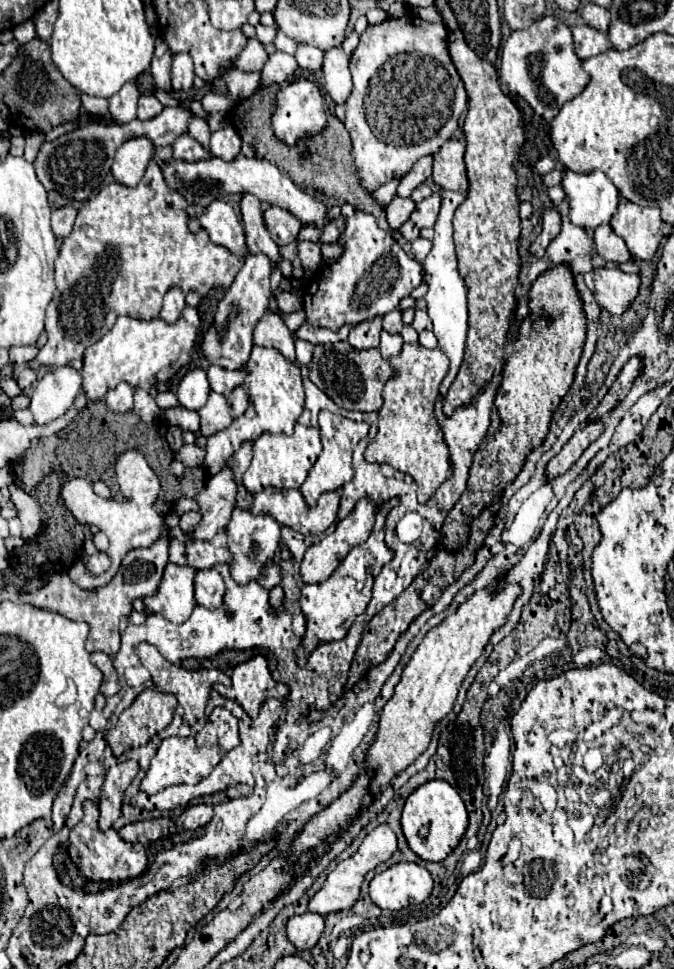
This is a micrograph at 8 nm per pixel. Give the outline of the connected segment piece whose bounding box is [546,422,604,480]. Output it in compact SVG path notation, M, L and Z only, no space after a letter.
M590 422L578 434L574 434L564 444L564 448L546 464L546 478L552 480L552 478L564 474L582 456L582 452L602 434L602 430L604 430L602 422Z

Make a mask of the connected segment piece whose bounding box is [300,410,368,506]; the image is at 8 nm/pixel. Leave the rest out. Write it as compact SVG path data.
M328 410L320 412L318 426L320 426L320 436L322 436L324 450L318 456L312 470L308 472L306 482L300 488L308 506L316 506L316 500L320 498L320 494L330 492L330 490L338 490L338 488L342 488L344 484L348 484L352 480L352 474L354 474L352 472L352 450L354 450L354 446L358 444L360 438L364 438L368 434L368 424L365 422L348 420L348 418L332 414Z

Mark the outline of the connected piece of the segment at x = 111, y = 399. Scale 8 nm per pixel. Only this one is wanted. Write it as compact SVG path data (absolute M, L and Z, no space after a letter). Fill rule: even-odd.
M122 382L116 388L108 390L104 400L106 400L108 408L114 412L128 412L128 410L132 410L132 404L134 404L132 396L134 396L134 388L130 384Z

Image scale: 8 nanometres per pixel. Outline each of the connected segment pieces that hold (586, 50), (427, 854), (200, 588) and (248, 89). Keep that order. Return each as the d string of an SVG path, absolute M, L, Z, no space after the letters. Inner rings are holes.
M574 26L572 36L574 36L576 56L580 60L596 56L596 54L612 48L612 44L608 40L608 34L602 34L596 28L590 28L590 26Z
M432 780L422 784L418 790L414 790L402 810L402 832L408 840L408 846L412 848L414 854L418 854L422 860L430 860L430 862L442 862L460 842L460 838L464 836L466 828L468 828L468 812L464 808L464 802L460 798L460 794L444 780ZM426 826L428 834L426 838L422 838L418 832L420 828Z
M206 568L206 570L198 570L196 574L196 602L208 610L216 610L222 606L222 598L224 598L224 580L220 576L220 572L216 572L214 568Z
M232 68L222 80L234 102L242 102L260 86L260 72L240 72L238 68Z

